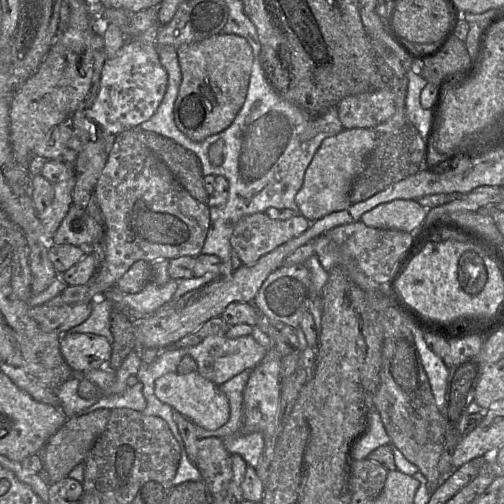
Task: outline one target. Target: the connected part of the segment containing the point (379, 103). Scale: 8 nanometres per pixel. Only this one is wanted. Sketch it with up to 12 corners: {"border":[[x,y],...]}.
{"border":[[391,89],[347,96],[344,129],[373,128],[392,117]]}

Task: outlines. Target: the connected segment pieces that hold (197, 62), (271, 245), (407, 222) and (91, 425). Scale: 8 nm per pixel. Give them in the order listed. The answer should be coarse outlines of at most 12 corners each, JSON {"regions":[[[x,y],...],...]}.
{"regions":[[[220,33],[176,49],[178,129],[201,142],[231,125],[253,64]],[[303,215],[242,217],[230,237],[243,265],[252,265],[304,233]],[[396,199],[365,212],[373,228],[410,233],[431,208],[415,200]],[[110,418],[67,419],[43,449],[48,484],[82,464]]]}

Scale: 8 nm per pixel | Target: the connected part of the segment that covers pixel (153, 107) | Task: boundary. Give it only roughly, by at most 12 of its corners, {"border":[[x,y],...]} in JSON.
{"border":[[128,40],[101,74],[92,118],[114,136],[167,88],[157,44]]}

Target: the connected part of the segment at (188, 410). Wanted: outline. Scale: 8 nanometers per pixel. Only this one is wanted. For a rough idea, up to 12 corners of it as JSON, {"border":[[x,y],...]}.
{"border":[[198,371],[155,381],[159,401],[206,430],[229,420],[227,397]]}

